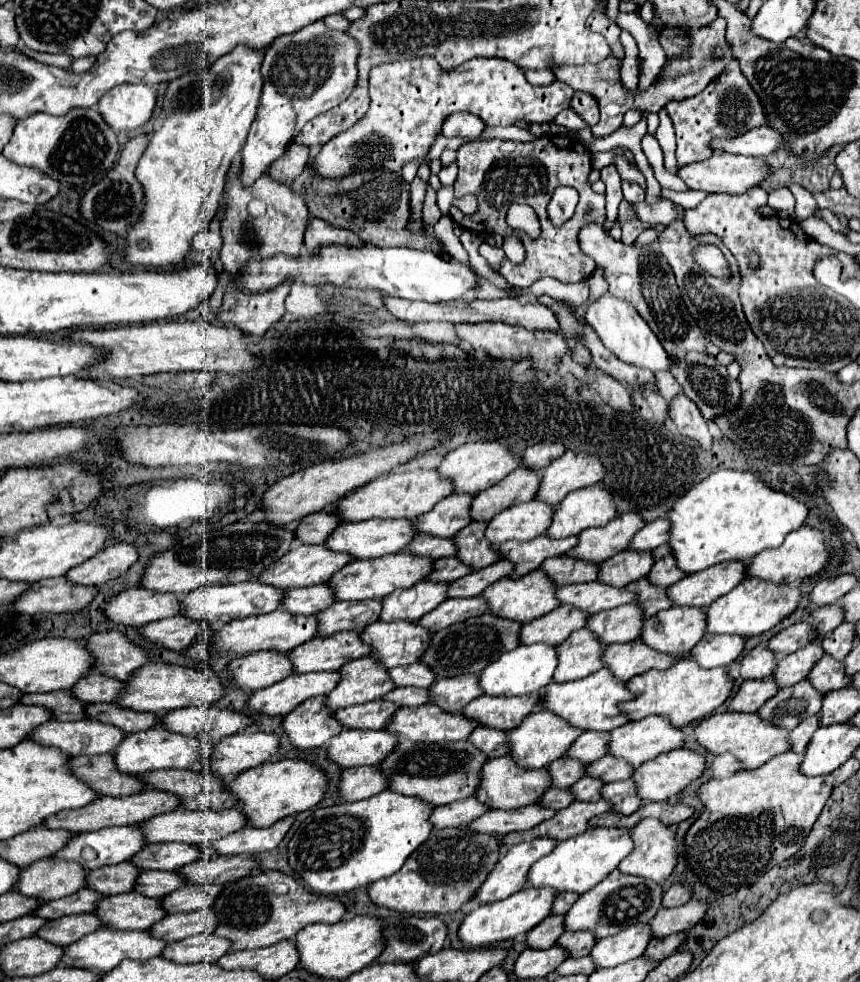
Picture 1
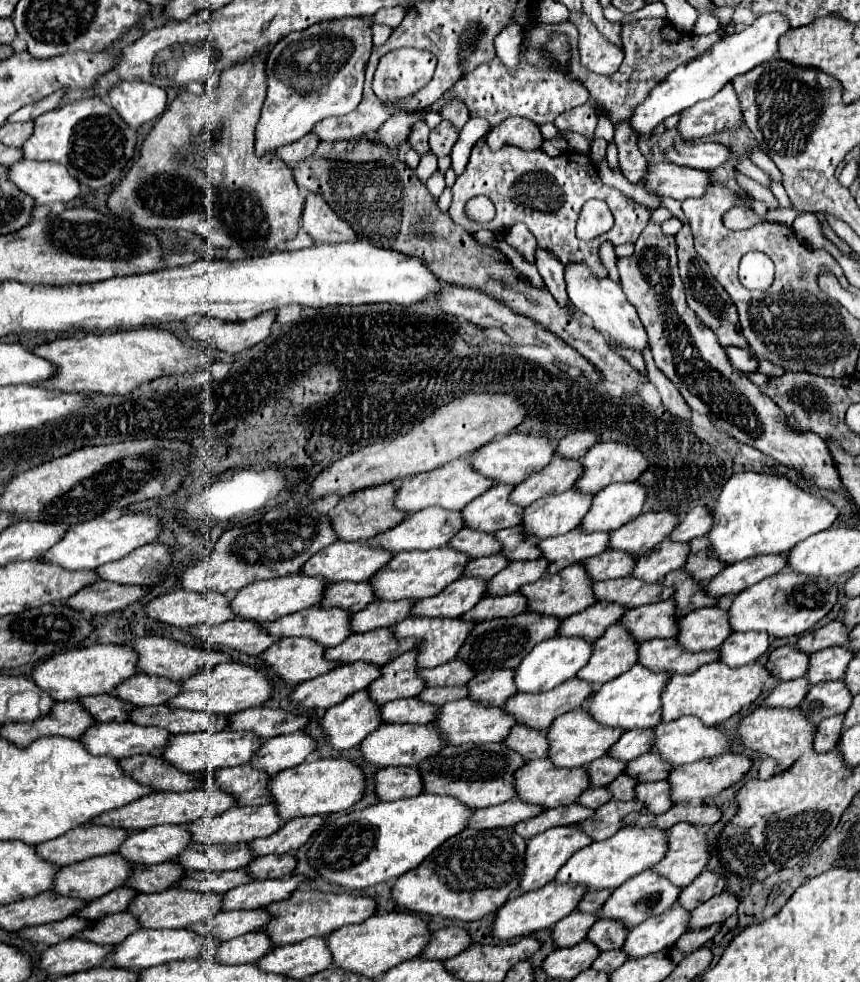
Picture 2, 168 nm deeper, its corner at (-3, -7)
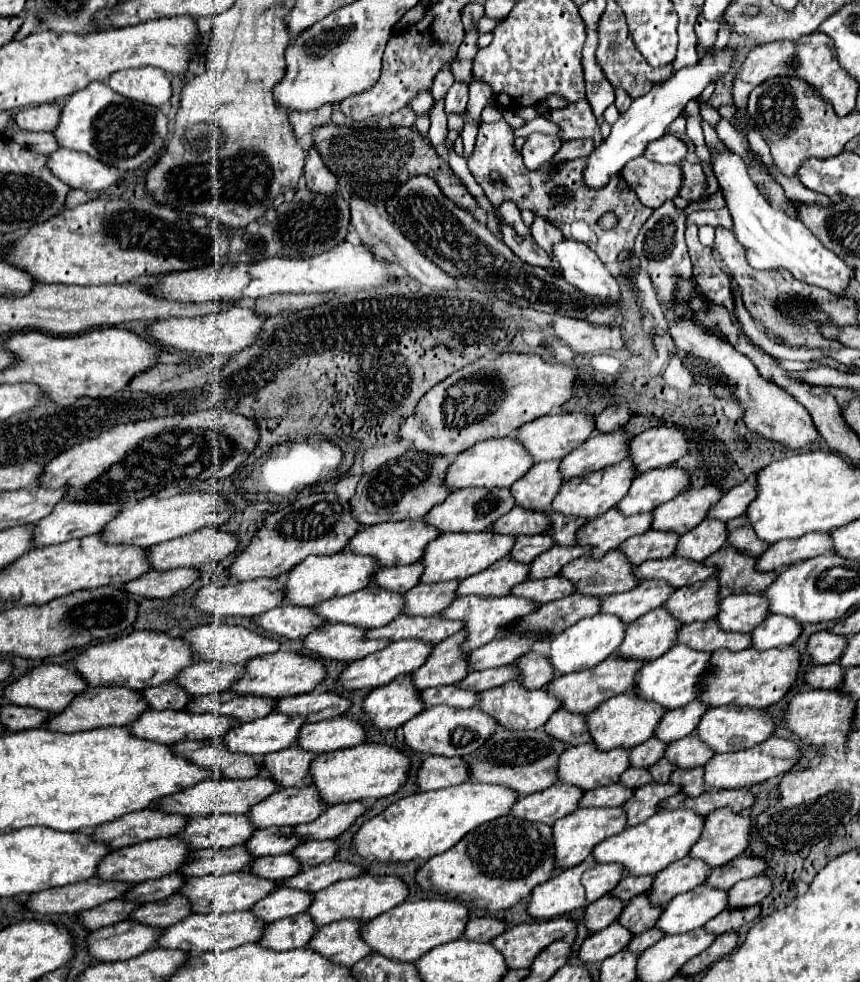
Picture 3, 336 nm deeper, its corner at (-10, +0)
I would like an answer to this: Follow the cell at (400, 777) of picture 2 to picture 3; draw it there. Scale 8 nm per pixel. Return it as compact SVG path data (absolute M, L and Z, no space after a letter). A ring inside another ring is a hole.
M429 755L417 775L417 785L421 791L461 785L465 781L469 781L469 765L463 757Z

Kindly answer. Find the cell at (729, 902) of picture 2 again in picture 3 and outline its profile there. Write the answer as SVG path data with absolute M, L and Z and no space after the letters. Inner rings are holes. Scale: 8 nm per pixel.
M765 875L743 879L735 883L733 889L729 889L729 907L739 909L739 907L757 905L771 893L771 889L773 889L771 879Z

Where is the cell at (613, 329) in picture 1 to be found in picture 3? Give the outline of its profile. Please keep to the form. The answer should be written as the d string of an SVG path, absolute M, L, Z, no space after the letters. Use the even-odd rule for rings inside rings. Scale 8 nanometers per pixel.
M563 239L561 243L553 245L553 259L565 271L565 281L585 295L597 297L605 303L619 301L617 279L585 243Z

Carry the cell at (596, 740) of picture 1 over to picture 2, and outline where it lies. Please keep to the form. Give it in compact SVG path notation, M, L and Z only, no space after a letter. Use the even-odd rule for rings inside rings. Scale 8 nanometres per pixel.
M630 730L630 732L624 732L618 742L614 742L614 746L606 752L606 756L610 758L618 758L618 760L634 760L638 758L640 754L648 752L650 750L650 744L652 744L652 730Z

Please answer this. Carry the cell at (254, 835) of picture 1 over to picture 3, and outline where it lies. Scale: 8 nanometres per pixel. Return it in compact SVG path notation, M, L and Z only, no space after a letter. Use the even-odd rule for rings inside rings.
M361 803L331 805L319 819L305 823L305 825L299 825L297 835L303 837L305 841L335 839L341 833L345 833L365 811L367 811L367 807Z

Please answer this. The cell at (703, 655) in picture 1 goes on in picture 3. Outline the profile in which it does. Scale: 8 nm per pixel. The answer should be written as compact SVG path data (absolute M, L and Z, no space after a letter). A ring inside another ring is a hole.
M769 615L755 631L753 631L753 649L763 651L771 647L787 647L803 633L803 625L797 619L789 619L785 615Z

